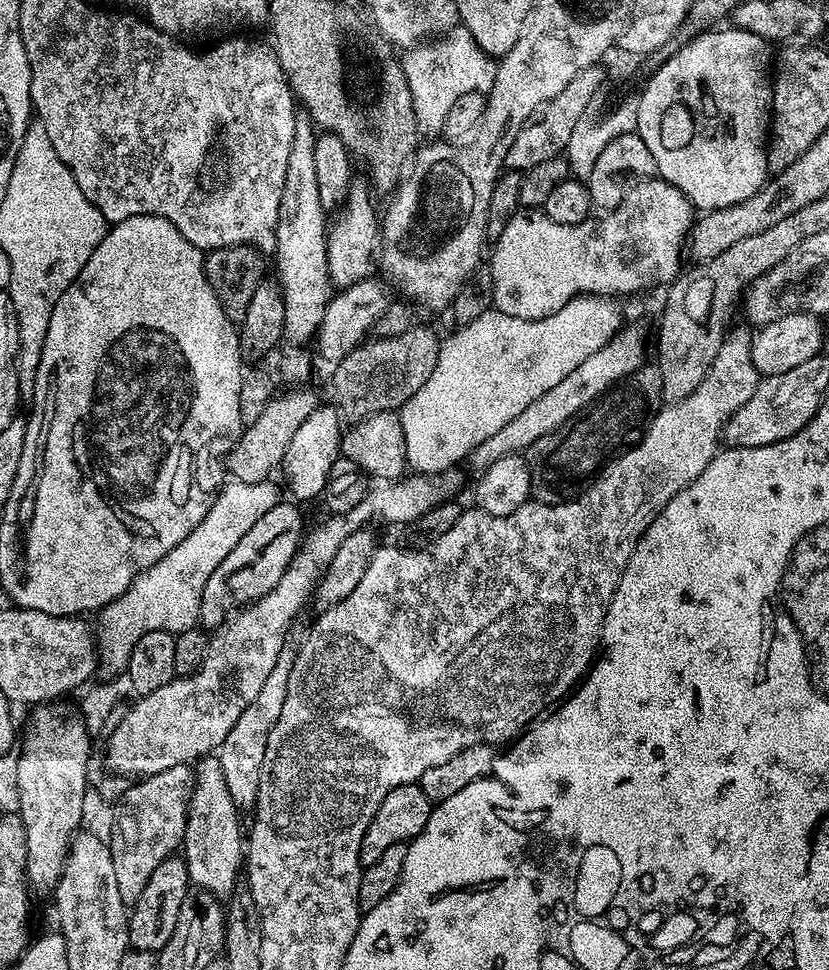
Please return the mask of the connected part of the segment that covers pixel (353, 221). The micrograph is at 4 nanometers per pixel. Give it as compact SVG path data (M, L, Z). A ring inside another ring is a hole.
M352 182L348 186L342 207L339 209L336 221L331 221L328 230L328 277L337 289L343 290L359 280L369 279L374 268L374 249L378 244L378 208L372 205L373 193L367 183ZM369 192L369 193L368 193ZM372 195L372 196L371 196Z

